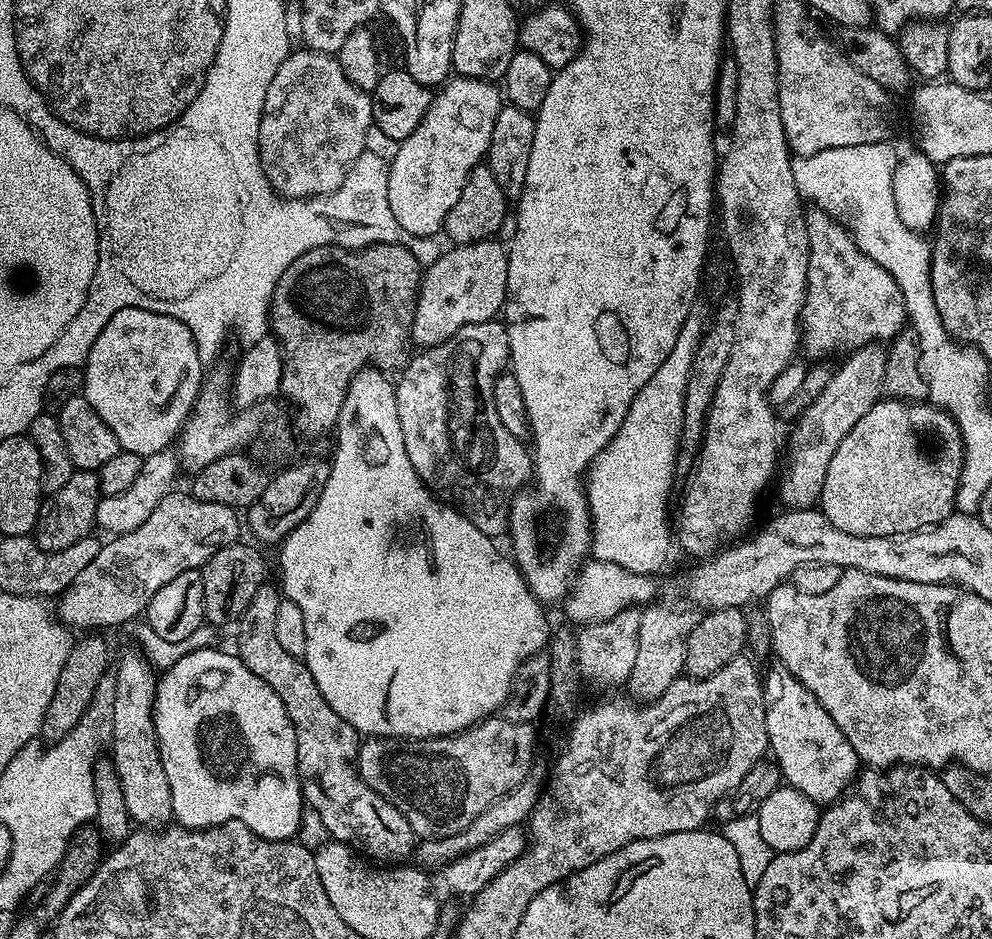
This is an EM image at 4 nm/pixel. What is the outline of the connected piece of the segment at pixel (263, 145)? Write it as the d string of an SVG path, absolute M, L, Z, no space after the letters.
M311 50L289 51L288 57L278 66L258 126L260 165L279 196L285 198L326 197L342 186L352 164L366 148L366 132L373 126L372 97L358 90L342 70L339 59L326 52Z

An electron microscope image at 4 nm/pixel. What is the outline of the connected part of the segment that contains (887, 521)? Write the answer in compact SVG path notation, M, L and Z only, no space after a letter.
M881 398L874 407L866 410L866 414L862 414L862 418L858 418L854 430L850 430L850 434L846 434L846 438L842 438L842 446L838 446L838 450L834 450L834 458L830 458L830 467L826 470L826 482L822 482L818 508L830 523L838 526L838 530L846 530L846 534L905 536L908 532L918 532L921 528L933 528L934 525L941 524L946 517L956 512L956 491L960 485L960 466L963 463L964 446L960 439L960 431L956 429L956 424L946 412L937 408L935 404L927 402Z

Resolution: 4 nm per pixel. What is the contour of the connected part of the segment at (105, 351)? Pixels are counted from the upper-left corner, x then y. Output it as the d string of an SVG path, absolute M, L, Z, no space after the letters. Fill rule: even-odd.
M141 308L118 310L94 338L82 367L83 396L98 410L98 418L110 426L121 449L143 457L173 447L206 376L188 327L178 318Z

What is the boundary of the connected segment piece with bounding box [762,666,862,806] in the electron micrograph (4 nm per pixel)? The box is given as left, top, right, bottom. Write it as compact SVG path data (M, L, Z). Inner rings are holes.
M775 667L762 676L768 747L774 763L780 767L787 787L797 788L818 806L834 804L855 784L861 762L854 746L846 742L846 734L838 730L838 722L822 710L822 702L790 670Z

